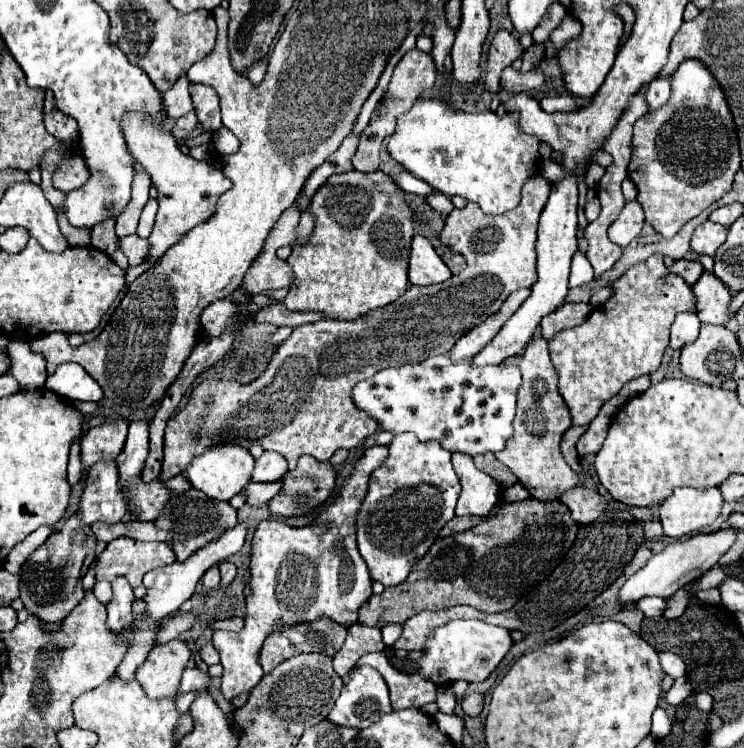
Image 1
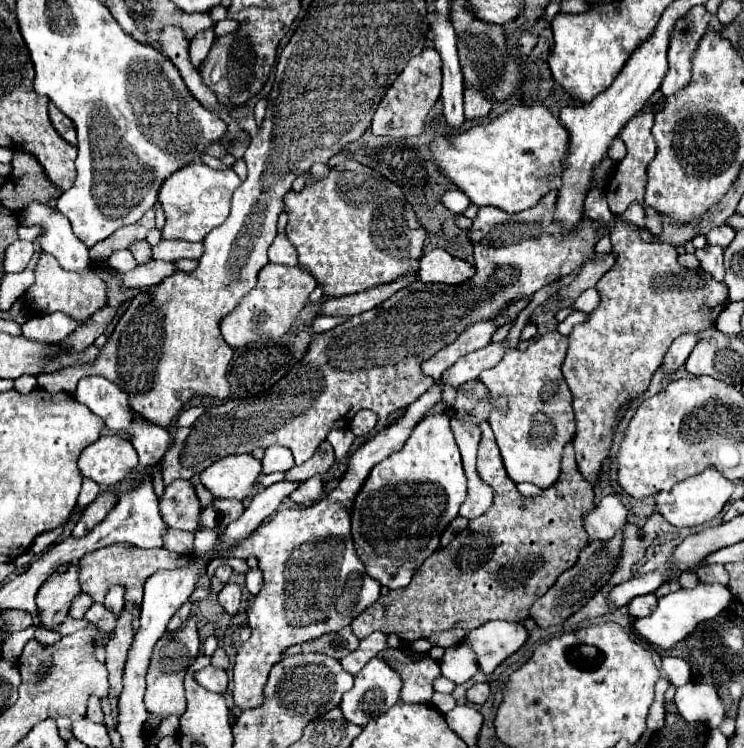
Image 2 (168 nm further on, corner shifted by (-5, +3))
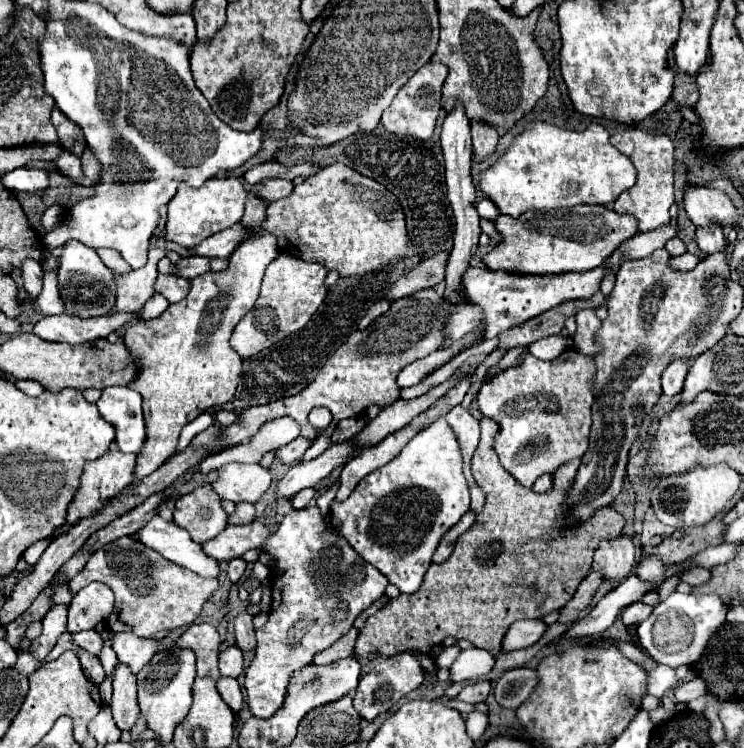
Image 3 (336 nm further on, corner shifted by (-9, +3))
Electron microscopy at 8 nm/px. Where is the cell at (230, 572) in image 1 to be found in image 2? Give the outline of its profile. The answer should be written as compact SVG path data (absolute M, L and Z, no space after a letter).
M226 584L222 588L222 592L218 594L218 600L230 616L236 616L238 608L240 608L240 588L238 588L238 584Z

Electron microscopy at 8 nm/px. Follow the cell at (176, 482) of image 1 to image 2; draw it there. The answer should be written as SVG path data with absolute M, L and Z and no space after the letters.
M194 476L192 478L192 482L194 482L194 486L196 486L196 494L200 496L200 502L202 502L202 506L210 506L216 498L202 486L202 482L200 482L200 478L198 476Z

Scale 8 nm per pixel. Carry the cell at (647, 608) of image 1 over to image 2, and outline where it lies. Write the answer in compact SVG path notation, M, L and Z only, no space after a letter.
M644 594L644 596L638 596L634 600L630 600L628 604L628 610L634 618L644 618L644 616L650 616L654 606L656 606L658 598L654 594Z

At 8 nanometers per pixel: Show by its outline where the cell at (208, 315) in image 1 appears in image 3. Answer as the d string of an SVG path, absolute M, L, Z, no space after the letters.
M280 254L266 268L260 298L256 300L256 306L234 328L230 346L242 358L248 358L272 346L274 342L286 338L288 334L304 328L310 316L318 310L318 306L326 298L326 292L328 292L324 286L326 274L328 270L322 264L308 264L302 258L294 258L292 254Z

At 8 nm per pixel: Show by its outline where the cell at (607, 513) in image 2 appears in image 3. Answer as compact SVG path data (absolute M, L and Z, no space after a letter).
M620 534L614 540L600 542L594 554L592 570L598 570L604 574L604 578L612 578L622 582L630 568L636 564L636 548L628 534Z

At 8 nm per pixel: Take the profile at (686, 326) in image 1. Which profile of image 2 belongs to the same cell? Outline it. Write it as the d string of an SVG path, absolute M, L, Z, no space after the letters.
M684 334L670 346L670 350L664 356L664 364L662 364L662 370L666 372L666 376L672 376L686 362L696 342L698 342L698 334Z

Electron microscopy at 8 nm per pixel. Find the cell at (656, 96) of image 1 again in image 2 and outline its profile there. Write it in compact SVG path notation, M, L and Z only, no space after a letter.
M694 6L682 18L676 20L670 36L670 48L668 48L670 70L664 76L664 82L660 86L666 98L676 94L680 88L684 88L690 82L692 56L696 54L700 38L704 36L710 20L712 14L704 6Z

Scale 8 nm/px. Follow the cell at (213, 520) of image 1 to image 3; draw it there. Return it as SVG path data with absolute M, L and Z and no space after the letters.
M240 502L236 504L236 510L228 514L228 524L248 524L254 520L254 506Z

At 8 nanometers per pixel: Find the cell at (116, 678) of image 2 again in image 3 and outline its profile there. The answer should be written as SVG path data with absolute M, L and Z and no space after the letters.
M118 664L114 670L114 694L112 694L112 714L120 730L130 730L136 716L138 716L138 702L136 702L136 676L130 672L126 664Z

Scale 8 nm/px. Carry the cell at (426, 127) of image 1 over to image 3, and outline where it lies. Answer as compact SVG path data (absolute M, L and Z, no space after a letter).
M534 120L524 126L522 134L514 136L490 168L480 172L478 186L496 204L500 214L518 218L526 210L610 204L634 182L634 164L610 144L610 134L600 124L590 124L584 132L576 132Z

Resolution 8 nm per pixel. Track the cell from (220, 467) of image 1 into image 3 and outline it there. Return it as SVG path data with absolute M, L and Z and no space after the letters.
M230 462L216 470L218 478L212 482L214 492L232 502L256 502L270 486L272 478L260 464Z

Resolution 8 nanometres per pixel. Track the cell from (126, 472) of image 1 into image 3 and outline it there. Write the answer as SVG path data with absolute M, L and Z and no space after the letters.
M154 514L152 520L142 526L142 530L132 534L132 538L138 538L138 542L150 546L166 560L186 566L188 570L194 570L204 578L218 578L218 562L206 556L202 552L202 546L196 544L186 530L182 530L174 522L166 522L158 514Z

